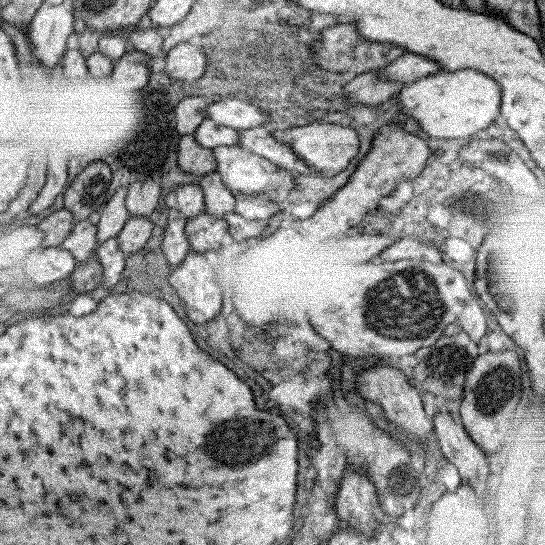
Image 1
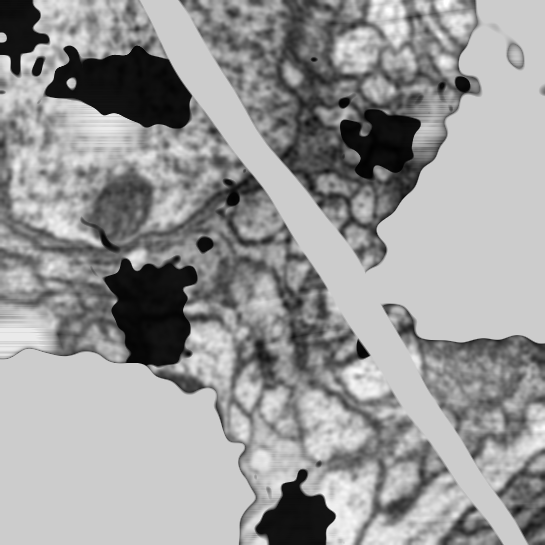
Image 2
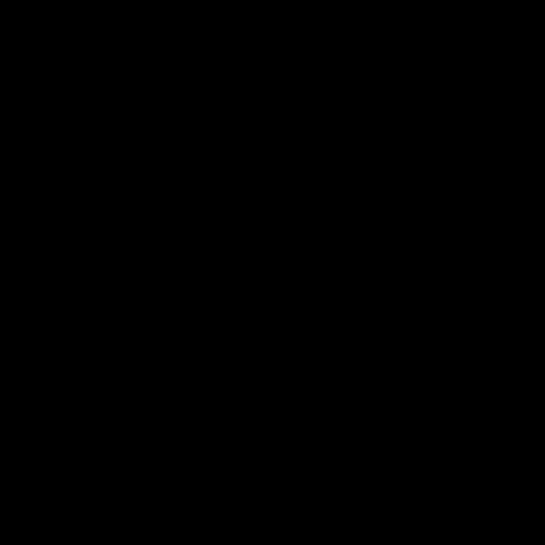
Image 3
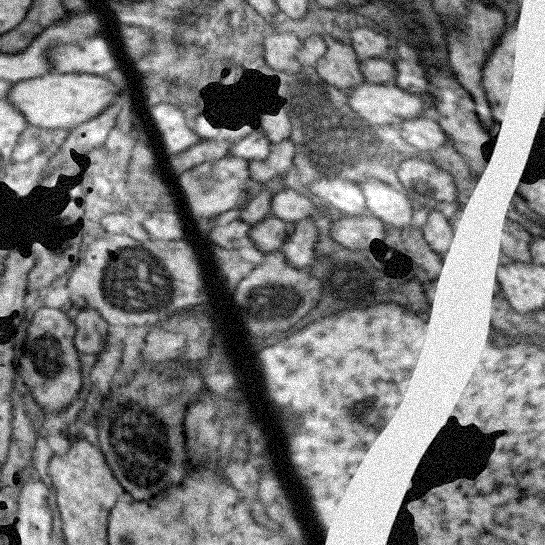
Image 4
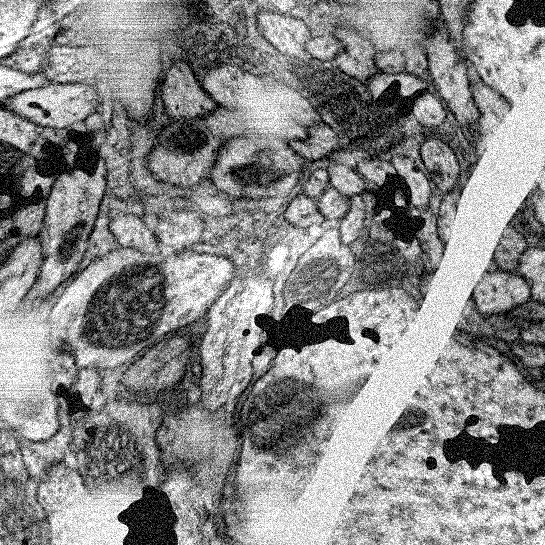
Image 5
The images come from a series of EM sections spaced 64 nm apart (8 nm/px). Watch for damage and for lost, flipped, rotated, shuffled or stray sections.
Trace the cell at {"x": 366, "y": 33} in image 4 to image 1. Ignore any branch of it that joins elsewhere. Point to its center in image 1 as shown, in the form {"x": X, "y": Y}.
{"x": 113, "y": 46}

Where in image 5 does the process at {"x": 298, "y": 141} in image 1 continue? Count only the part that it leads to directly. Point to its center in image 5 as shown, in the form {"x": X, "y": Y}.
{"x": 182, "y": 94}

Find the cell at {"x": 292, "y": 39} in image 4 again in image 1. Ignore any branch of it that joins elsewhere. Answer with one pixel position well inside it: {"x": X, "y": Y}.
{"x": 186, "y": 62}

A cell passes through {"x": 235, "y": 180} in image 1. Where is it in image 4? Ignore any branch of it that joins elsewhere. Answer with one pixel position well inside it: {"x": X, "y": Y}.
{"x": 214, "y": 188}

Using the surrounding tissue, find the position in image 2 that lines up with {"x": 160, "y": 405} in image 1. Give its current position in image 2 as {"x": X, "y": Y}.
{"x": 168, "y": 145}

